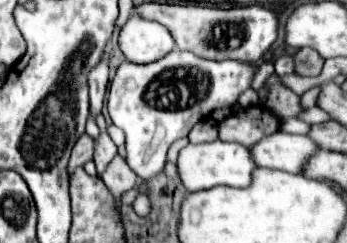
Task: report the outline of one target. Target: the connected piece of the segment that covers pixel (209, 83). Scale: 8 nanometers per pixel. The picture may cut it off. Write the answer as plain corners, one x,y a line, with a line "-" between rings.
174,49
166,57
154,61
154,63
148,63
148,65
136,65
136,63
124,61
116,69
116,75
110,85
108,113
110,113
112,123
118,125
126,133
126,161
128,161
130,169
134,169
134,173
142,181
154,177
154,173
160,173
162,165
166,163
168,147
176,139
186,137
190,133
190,129
198,121
206,119
214,109
234,105
238,101
238,97
246,89
250,89
254,75
256,75
256,65
242,63
242,61
230,61
230,59
210,61
210,59
198,57
190,51
180,51
180,49

